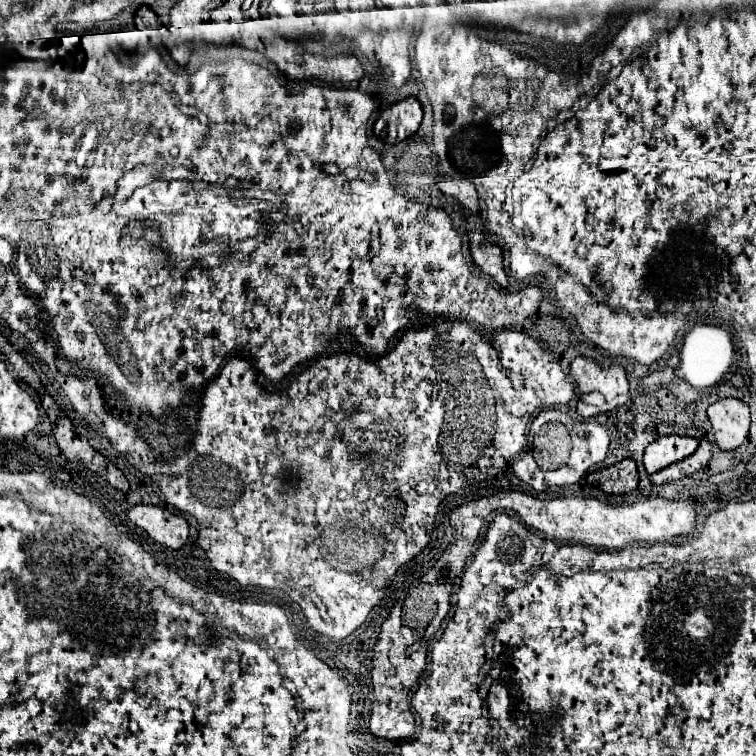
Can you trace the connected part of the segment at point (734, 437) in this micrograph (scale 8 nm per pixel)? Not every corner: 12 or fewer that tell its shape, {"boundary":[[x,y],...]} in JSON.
{"boundary":[[736,398],[710,404],[716,444],[736,450],[750,430],[750,410]]}

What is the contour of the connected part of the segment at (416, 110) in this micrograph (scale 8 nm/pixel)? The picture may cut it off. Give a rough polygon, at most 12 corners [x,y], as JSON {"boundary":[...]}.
{"boundary":[[410,96],[390,104],[374,134],[396,144],[416,134],[422,104]]}

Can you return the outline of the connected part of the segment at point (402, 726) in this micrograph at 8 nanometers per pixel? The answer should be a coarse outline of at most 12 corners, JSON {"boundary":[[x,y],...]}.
{"boundary":[[404,600],[372,648],[376,702],[368,728],[388,740],[414,736],[408,694],[426,668],[428,626],[402,622]]}

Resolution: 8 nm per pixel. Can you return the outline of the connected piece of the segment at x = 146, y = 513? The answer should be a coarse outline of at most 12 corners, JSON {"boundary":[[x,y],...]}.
{"boundary":[[134,506],[128,518],[172,550],[188,542],[188,522],[158,506]]}

